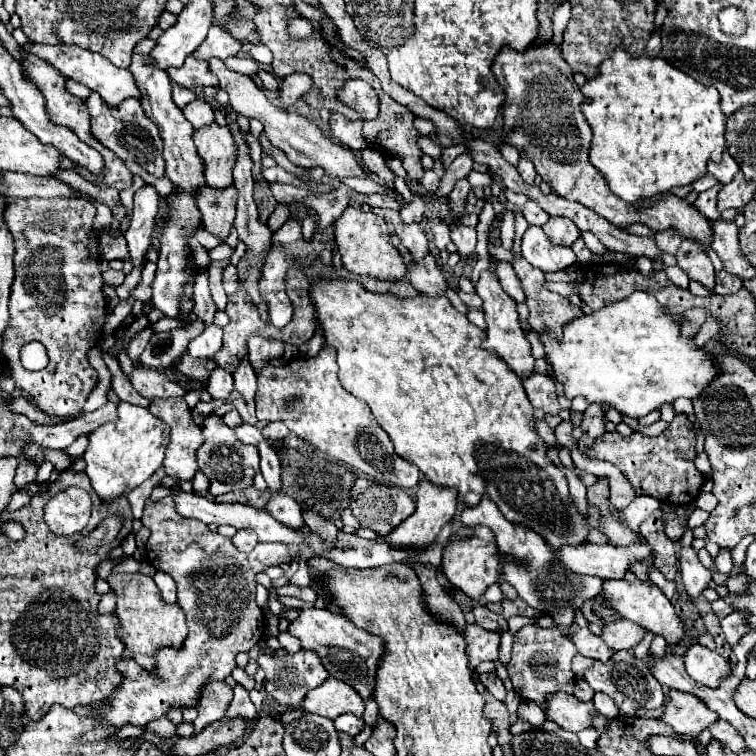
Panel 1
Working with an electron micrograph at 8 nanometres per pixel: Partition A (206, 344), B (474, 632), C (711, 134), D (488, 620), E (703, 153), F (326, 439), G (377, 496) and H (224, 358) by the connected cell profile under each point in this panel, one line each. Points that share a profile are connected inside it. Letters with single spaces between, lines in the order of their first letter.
A
B
C E
D
F
G
H

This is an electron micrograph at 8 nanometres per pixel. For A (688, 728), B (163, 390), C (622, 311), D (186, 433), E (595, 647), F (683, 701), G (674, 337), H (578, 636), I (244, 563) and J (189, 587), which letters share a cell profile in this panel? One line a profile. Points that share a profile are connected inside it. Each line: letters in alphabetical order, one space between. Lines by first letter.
A F
B
C G
D
E H
I J

